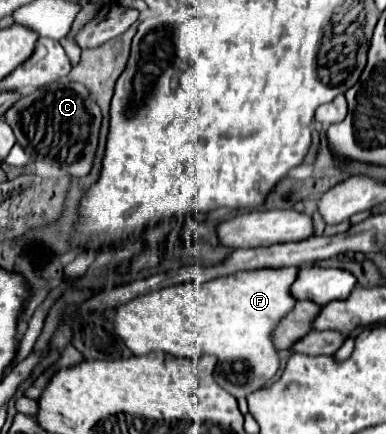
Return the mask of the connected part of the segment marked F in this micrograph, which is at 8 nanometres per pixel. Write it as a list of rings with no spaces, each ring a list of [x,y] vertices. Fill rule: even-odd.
[[[280,267],[280,269],[254,269],[240,271],[228,277],[212,279],[208,283],[184,283],[158,289],[154,293],[140,295],[116,309],[114,329],[116,335],[128,345],[134,355],[144,355],[150,351],[164,351],[174,357],[198,361],[202,355],[216,355],[218,363],[214,369],[216,383],[226,389],[236,399],[246,397],[264,387],[278,371],[278,353],[270,341],[270,331],[274,325],[296,305],[296,299],[290,295],[290,285],[294,283],[298,267]]]

